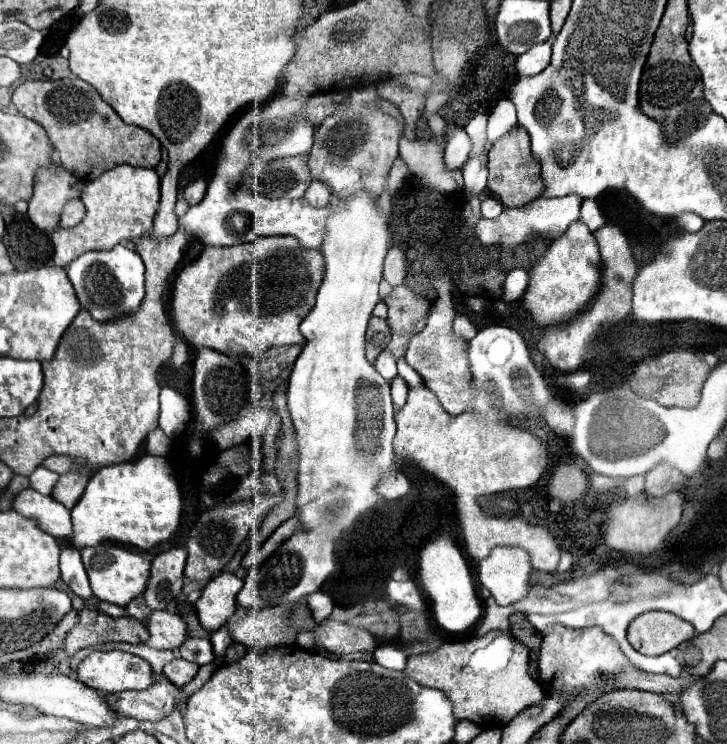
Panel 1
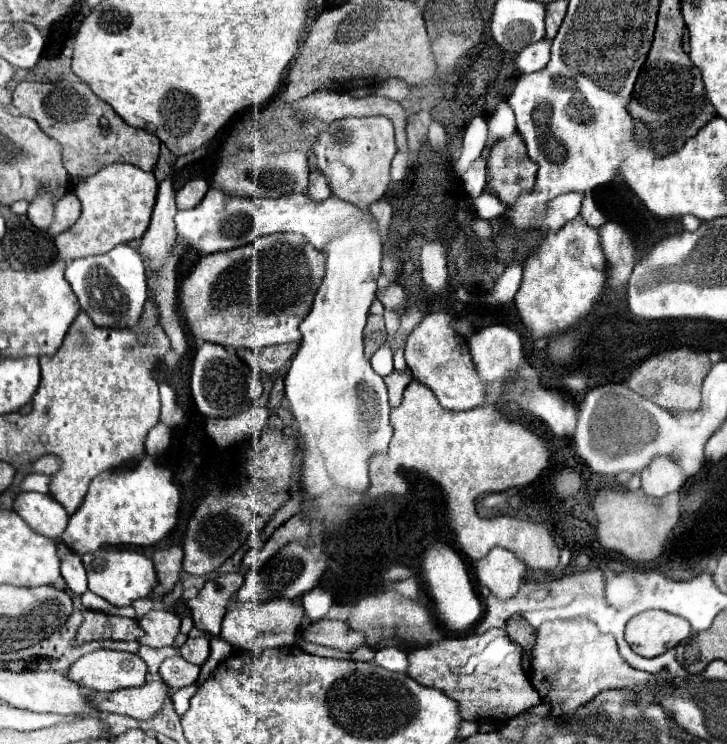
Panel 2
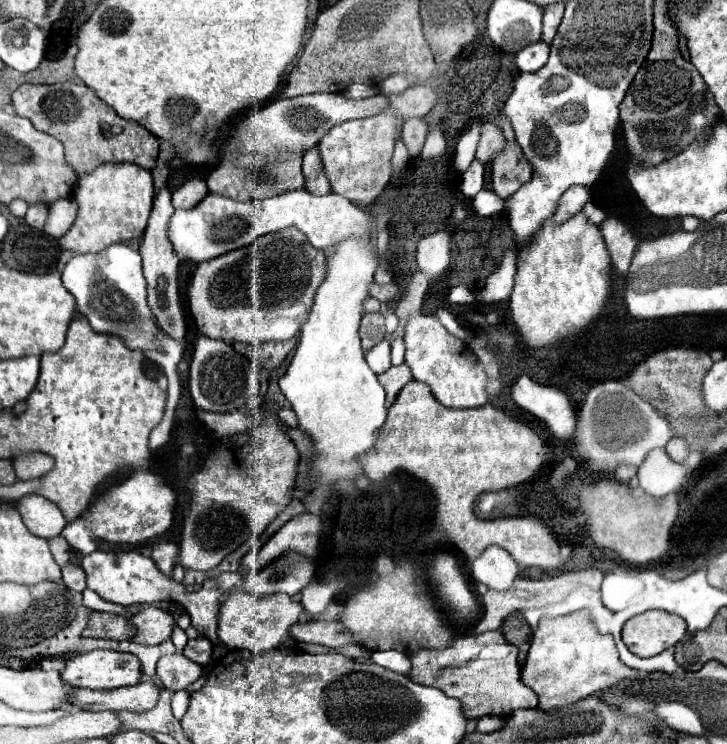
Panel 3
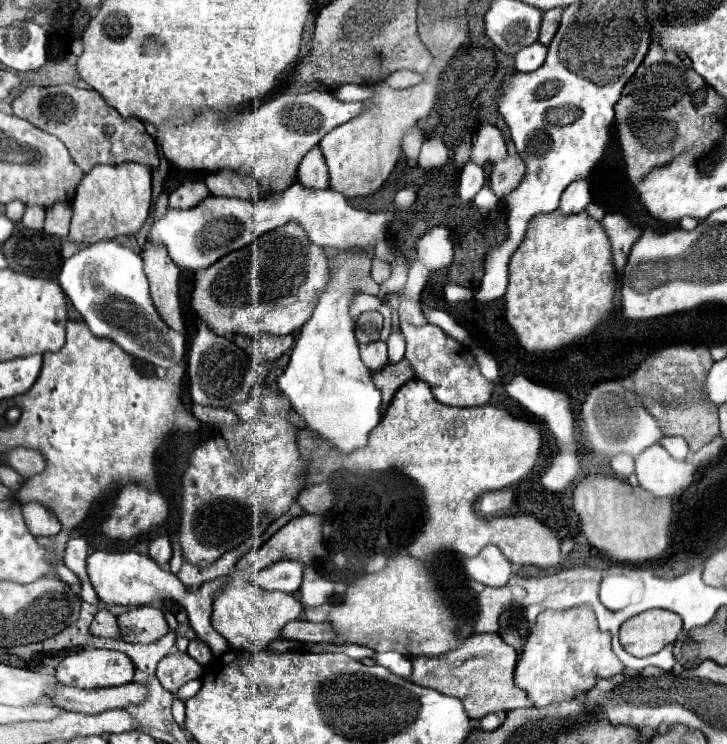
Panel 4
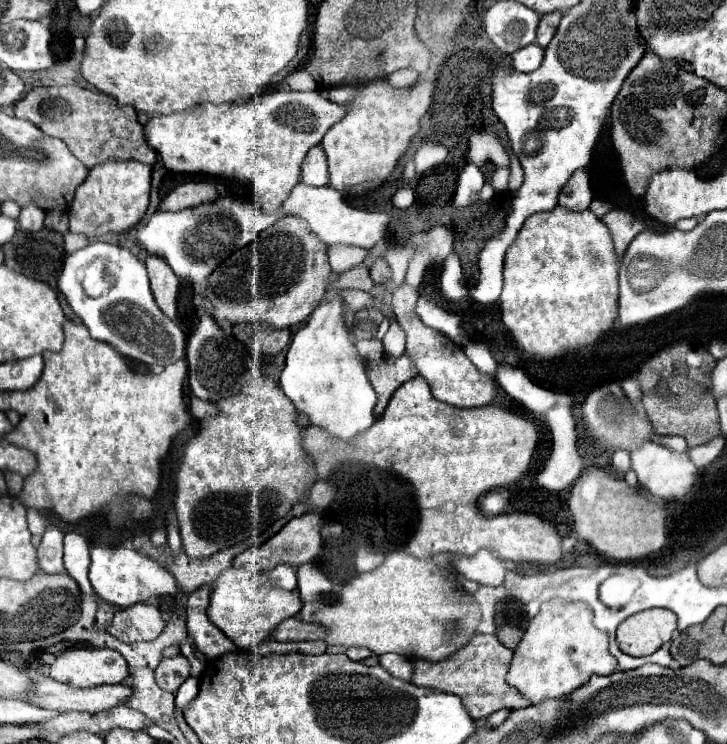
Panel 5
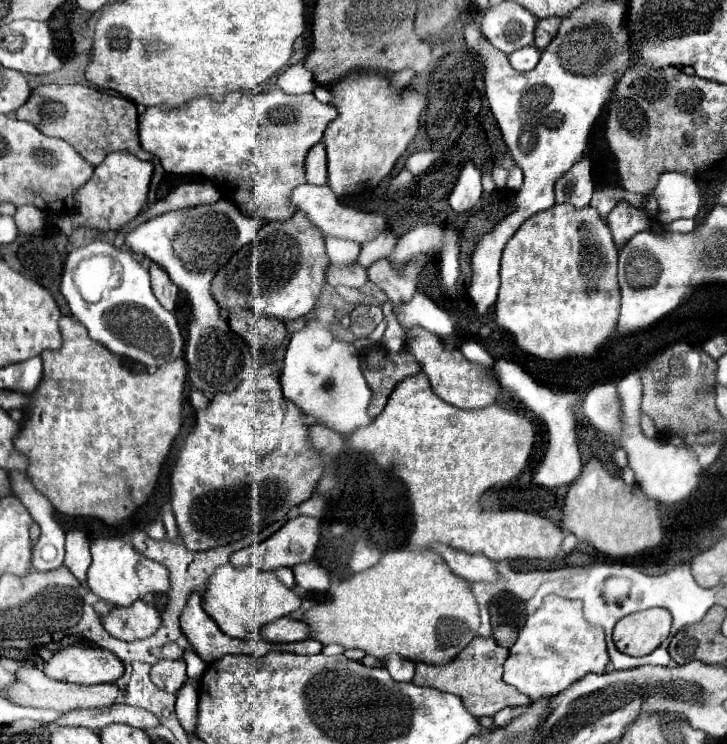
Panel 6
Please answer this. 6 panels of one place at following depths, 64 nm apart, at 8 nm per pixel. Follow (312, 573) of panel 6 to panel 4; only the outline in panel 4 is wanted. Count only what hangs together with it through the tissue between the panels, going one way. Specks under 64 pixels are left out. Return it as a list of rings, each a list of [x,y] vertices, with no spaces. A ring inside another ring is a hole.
[[[312,566],[304,570],[300,586],[300,600],[304,606],[320,606],[332,596],[332,592],[334,592],[334,582],[322,578]]]

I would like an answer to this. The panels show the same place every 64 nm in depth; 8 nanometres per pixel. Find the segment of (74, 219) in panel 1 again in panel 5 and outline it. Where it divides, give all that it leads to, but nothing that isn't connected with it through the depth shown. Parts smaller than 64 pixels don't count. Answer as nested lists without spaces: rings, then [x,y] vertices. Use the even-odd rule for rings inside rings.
[[[48,212],[46,226],[60,232],[60,234],[66,234],[68,232],[68,216],[64,212]]]

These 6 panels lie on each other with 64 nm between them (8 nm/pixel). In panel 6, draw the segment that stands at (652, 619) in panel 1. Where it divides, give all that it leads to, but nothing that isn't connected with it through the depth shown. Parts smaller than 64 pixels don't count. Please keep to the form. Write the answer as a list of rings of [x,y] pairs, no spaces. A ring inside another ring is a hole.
[[[648,608],[616,622],[612,640],[628,656],[646,656],[670,634],[672,616],[664,608]]]

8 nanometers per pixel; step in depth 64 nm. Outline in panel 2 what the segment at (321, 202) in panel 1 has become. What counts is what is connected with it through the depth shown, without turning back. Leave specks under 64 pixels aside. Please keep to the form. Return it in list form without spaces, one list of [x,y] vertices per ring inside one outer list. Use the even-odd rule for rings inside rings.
[[[308,150],[308,170],[310,170],[310,184],[308,184],[308,196],[312,196],[312,200],[324,200],[328,198],[332,192],[328,188],[326,178],[322,176],[322,172],[316,168],[316,156],[312,154],[312,150]]]

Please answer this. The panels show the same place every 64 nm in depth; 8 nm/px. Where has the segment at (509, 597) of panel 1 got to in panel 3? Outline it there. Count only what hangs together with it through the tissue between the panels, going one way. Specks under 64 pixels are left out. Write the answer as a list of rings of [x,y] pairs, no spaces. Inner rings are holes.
[[[488,546],[470,562],[470,576],[492,590],[508,590],[518,576],[518,564],[500,546]]]

